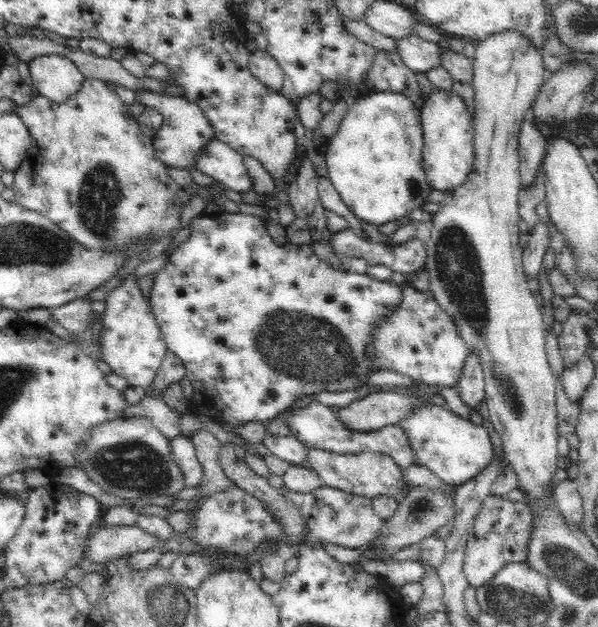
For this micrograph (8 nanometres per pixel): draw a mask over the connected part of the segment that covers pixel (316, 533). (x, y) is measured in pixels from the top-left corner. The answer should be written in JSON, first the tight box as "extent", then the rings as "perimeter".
{"extent":[284,486,386,550],"perimeter":[[[322,486],[322,489],[314,493],[306,494],[295,493],[284,488],[284,494],[292,504],[296,504],[296,508],[306,518],[308,528],[310,528],[307,538],[301,545],[313,543],[320,546],[320,541],[326,541],[359,550],[366,546],[370,547],[374,540],[383,536],[381,532],[386,527],[386,521],[373,513],[373,504],[368,497],[327,486]]]}

